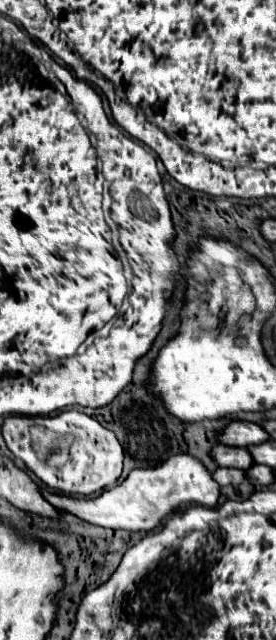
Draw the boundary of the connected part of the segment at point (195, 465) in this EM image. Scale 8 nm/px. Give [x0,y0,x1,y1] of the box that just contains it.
[42,453,220,531]

